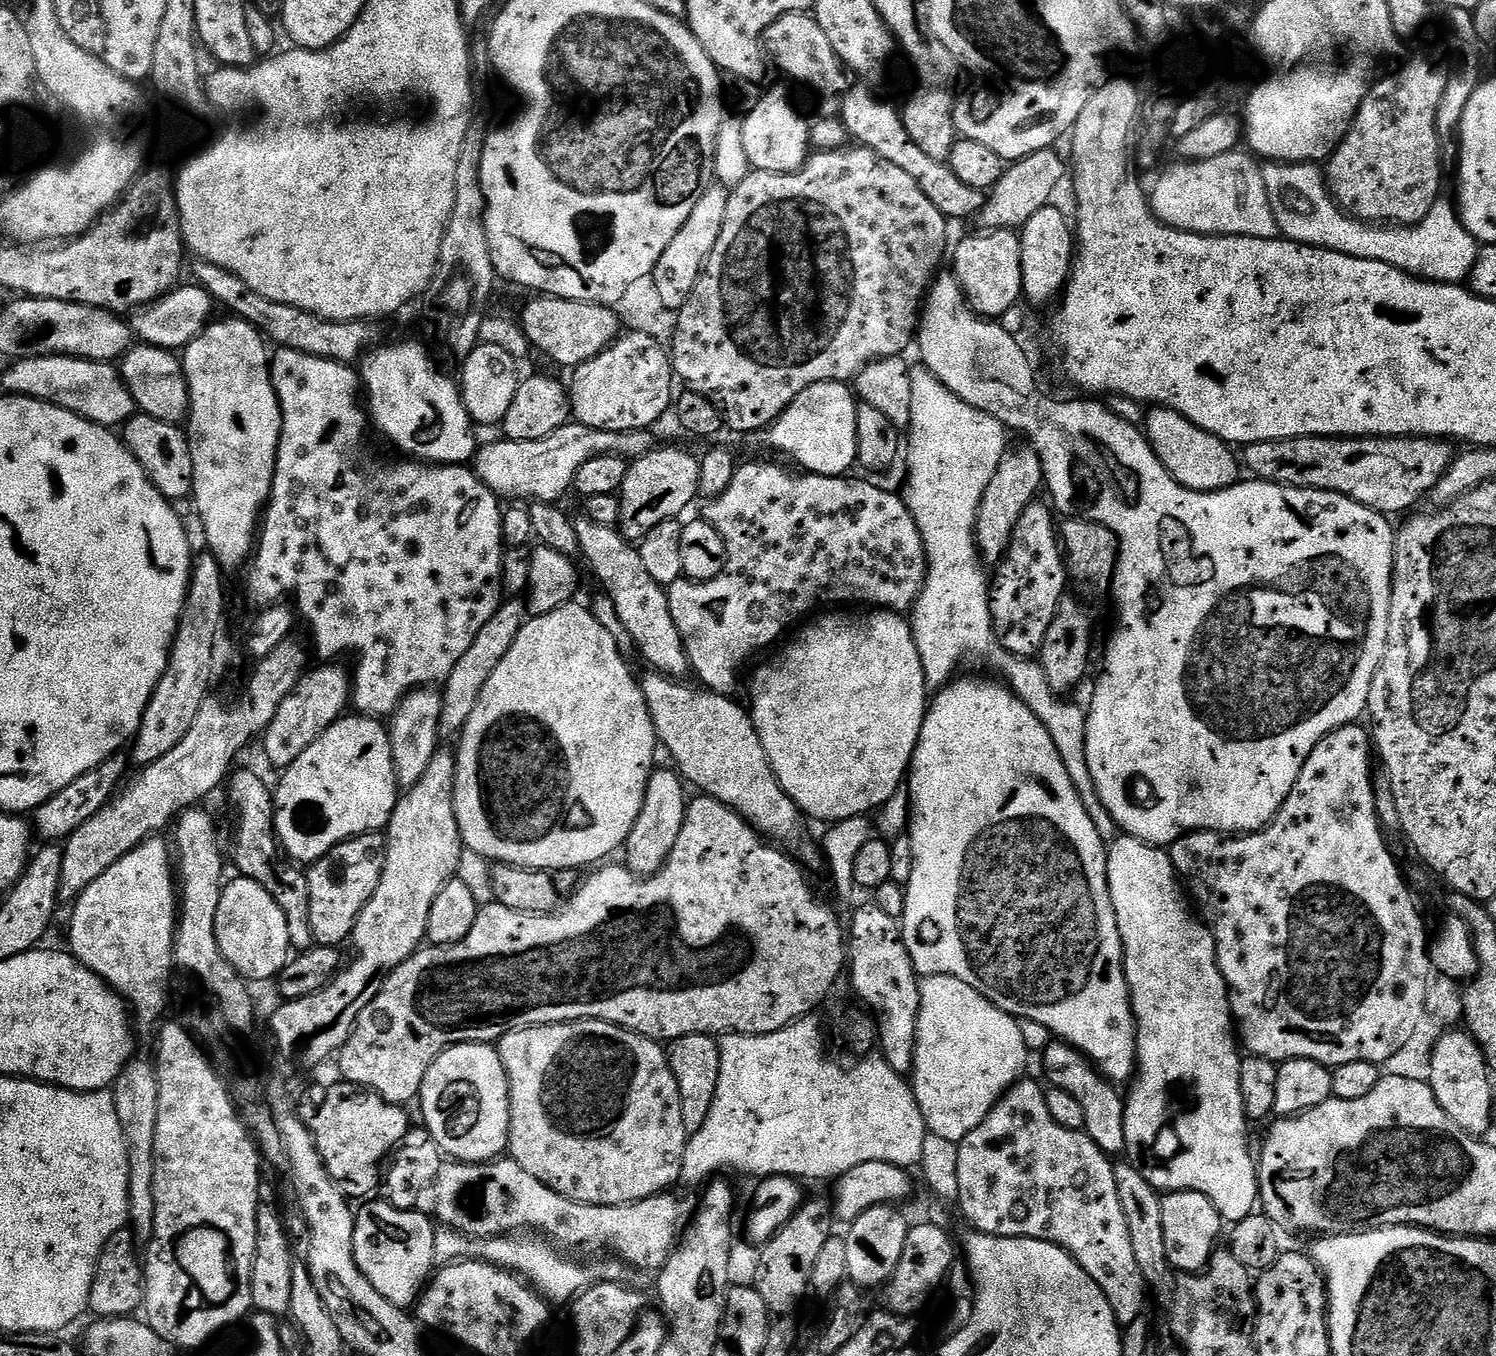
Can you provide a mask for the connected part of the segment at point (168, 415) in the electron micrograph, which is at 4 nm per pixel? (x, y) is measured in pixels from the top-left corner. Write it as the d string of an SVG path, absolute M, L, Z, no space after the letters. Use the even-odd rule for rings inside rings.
M140 342L129 348L118 367L128 389L134 394L137 409L143 415L171 424L180 424L187 417L192 398L181 357L175 351Z

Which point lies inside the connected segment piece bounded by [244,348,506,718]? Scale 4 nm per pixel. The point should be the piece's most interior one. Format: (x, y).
(401, 562)

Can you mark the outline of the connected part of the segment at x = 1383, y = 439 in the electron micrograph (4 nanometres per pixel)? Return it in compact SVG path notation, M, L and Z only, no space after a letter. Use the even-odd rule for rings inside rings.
M1299 436L1293 440L1267 440L1245 444L1242 464L1257 480L1285 484L1291 488L1317 488L1320 492L1341 492L1375 512L1407 513L1424 495L1435 489L1454 459L1453 445L1431 436Z

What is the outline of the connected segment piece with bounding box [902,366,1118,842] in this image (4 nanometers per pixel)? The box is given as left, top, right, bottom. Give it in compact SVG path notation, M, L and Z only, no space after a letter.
M917 366L911 369L910 391L910 426L906 429L908 485L905 486L904 492L902 491L902 499L922 534L922 542L928 555L928 577L923 590L920 591L920 597L910 609L914 646L918 646L918 658L922 662L924 680L928 683L929 689L946 688L959 673L956 671L959 670L960 664L966 663L968 659L985 660L994 671L1001 672L996 674L1007 681L1018 699L1026 702L1026 706L1030 706L1034 718L1038 718L1038 722L1046 726L1050 738L1054 738L1054 746L1062 758L1062 766L1066 766L1066 774L1070 774L1070 782L1074 782L1074 790L1078 798L1082 798L1082 806L1086 806L1086 814L1090 814L1094 826L1098 826L1098 834L1104 841L1111 842L1116 839L1118 829L1114 818L1110 818L1106 806L1102 806L1102 798L1098 798L1094 778L1090 778L1090 766L1086 763L1087 711L1076 704L1067 704L1064 701L1067 699L1061 698L1057 692L1050 690L1046 670L1042 670L1040 663L1032 658L1011 656L996 641L996 635L992 629L990 576L989 573L984 573L985 565L982 563L980 550L976 546L976 519L982 494L986 494L986 486L990 486L990 478L994 478L994 470L998 470L998 462L1002 462L1004 453L1009 447L1009 433L1004 425L990 418L990 414L960 400L926 367Z

